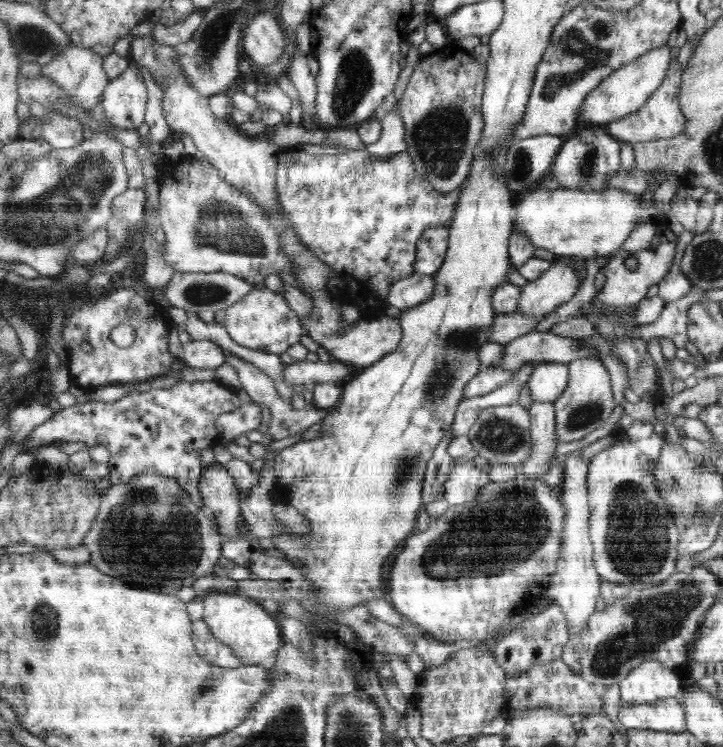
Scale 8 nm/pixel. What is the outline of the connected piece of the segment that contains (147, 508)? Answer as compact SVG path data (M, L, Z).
M152 472L136 476L127 484L112 482L112 486L101 495L96 520L84 536L83 545L90 552L90 564L100 572L118 578L128 586L176 595L180 588L192 586L196 578L214 573L223 542L214 522L192 502L191 496L176 480Z

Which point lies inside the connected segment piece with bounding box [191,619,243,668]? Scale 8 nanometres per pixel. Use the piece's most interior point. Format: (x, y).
(211, 650)

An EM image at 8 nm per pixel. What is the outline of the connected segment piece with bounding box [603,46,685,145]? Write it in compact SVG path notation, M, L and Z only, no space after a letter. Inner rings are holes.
M678 46L670 48L672 64L668 68L668 72L666 72L666 78L662 86L652 96L648 97L642 108L637 113L628 114L620 120L609 122L603 126L610 136L622 143L635 145L639 142L672 138L684 130L685 116L681 113L680 105L678 104L679 87L682 84L682 76L684 74L683 67L677 61L680 49Z

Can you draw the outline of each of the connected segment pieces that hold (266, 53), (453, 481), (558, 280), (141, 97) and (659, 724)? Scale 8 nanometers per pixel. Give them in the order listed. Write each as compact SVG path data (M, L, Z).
M273 12L252 18L242 32L243 48L259 68L277 64L284 48L289 48L282 25L278 24Z
M470 460L456 462L445 485L445 498L450 505L460 505L478 497L480 490L487 485L489 475L473 465Z
M564 259L554 261L536 280L520 286L518 311L539 319L554 312L560 304L570 302L582 279L576 267Z
M133 63L104 89L105 116L110 124L118 128L138 129L145 121L146 105L146 84L141 70Z
M669 697L656 703L623 704L617 717L627 729L687 731L684 705L678 698Z

